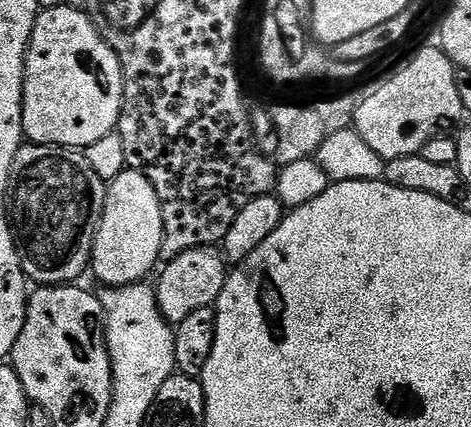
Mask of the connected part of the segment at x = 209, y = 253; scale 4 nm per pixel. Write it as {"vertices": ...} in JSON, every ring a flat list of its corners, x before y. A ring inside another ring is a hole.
{"vertices":[[219,247,192,248,178,254,159,269,160,277,158,272,154,280,156,301,169,324,173,326,181,324,188,315,194,314,194,310,211,308,215,305,230,271,229,265,224,265,224,259,225,253]]}

